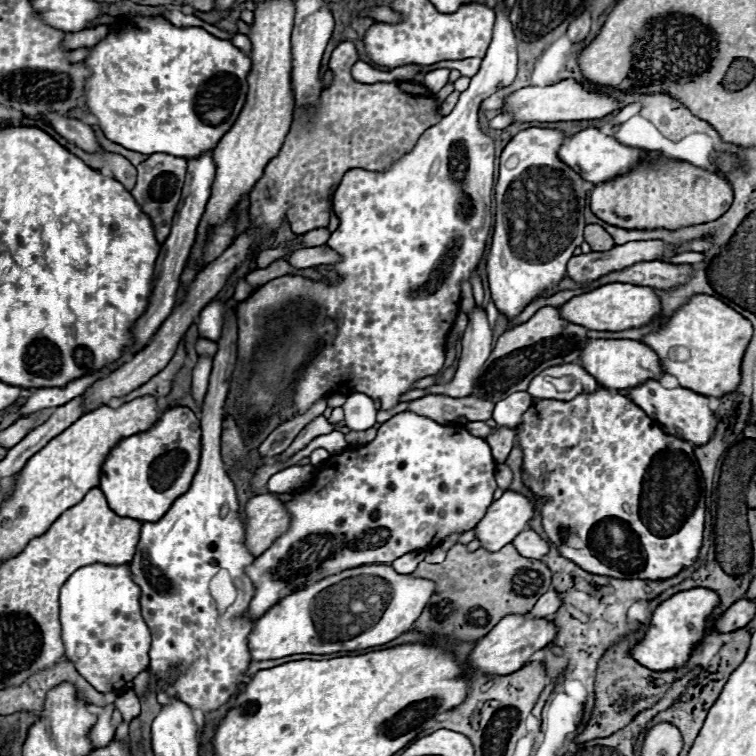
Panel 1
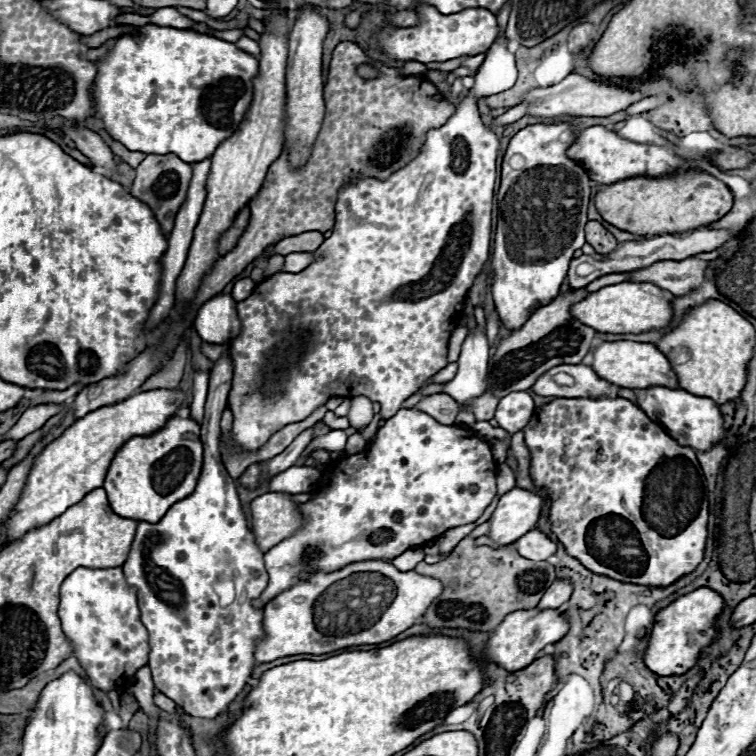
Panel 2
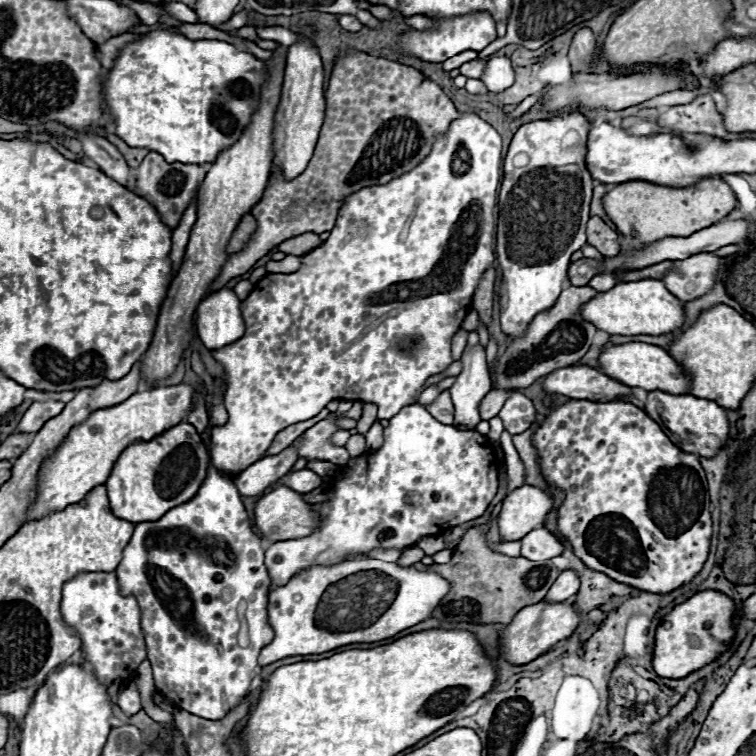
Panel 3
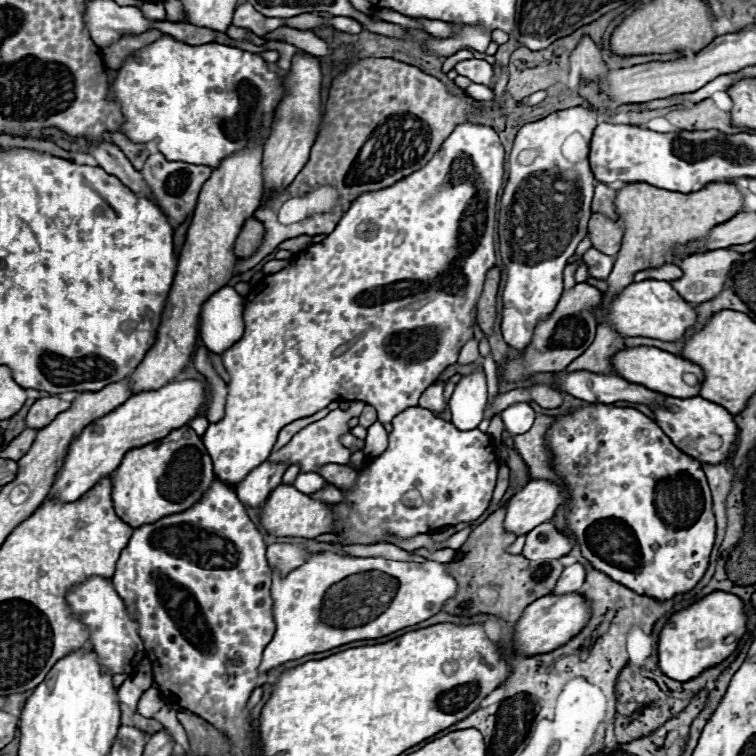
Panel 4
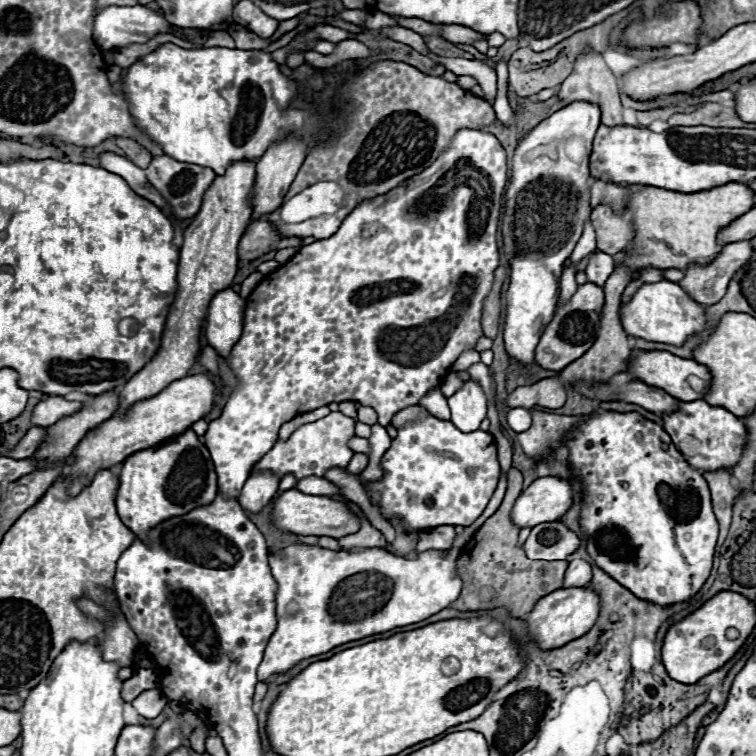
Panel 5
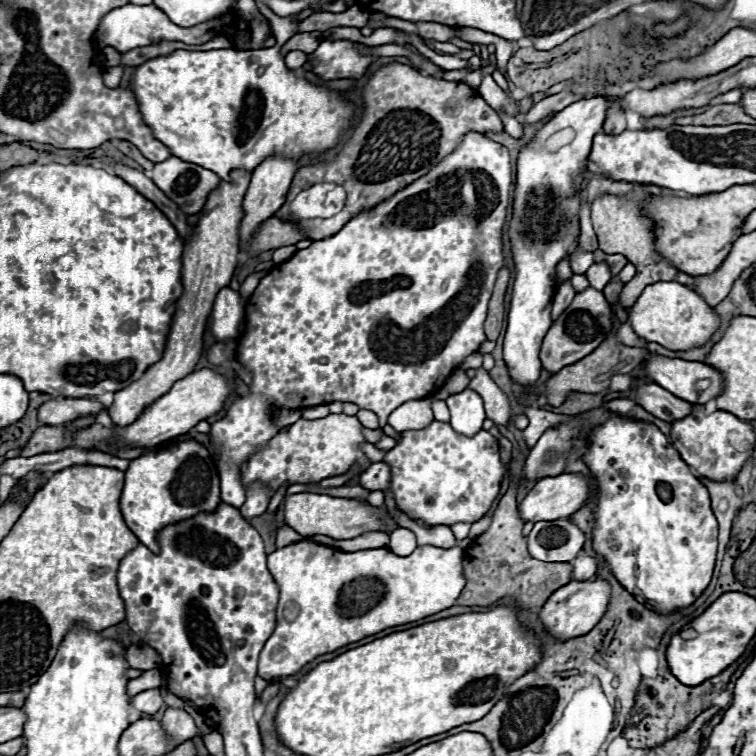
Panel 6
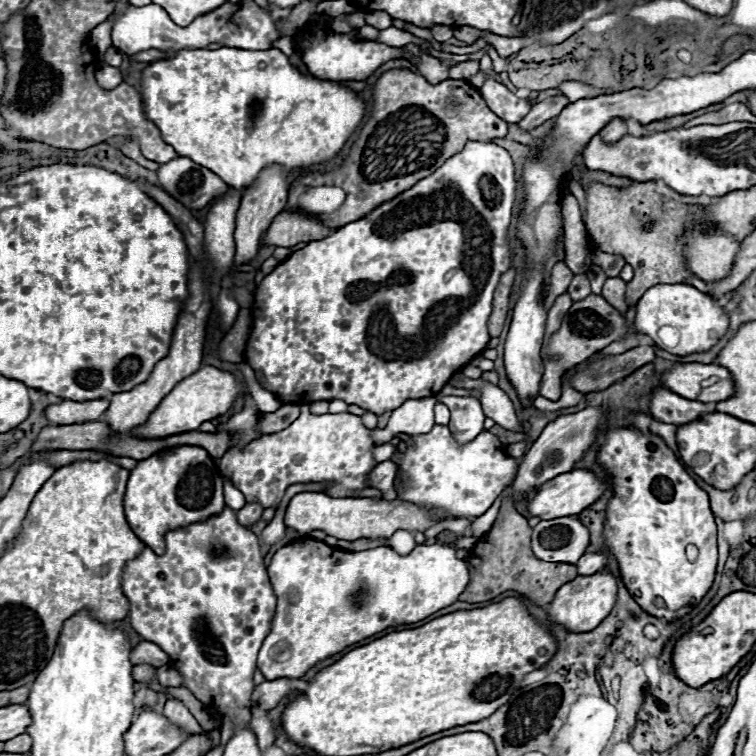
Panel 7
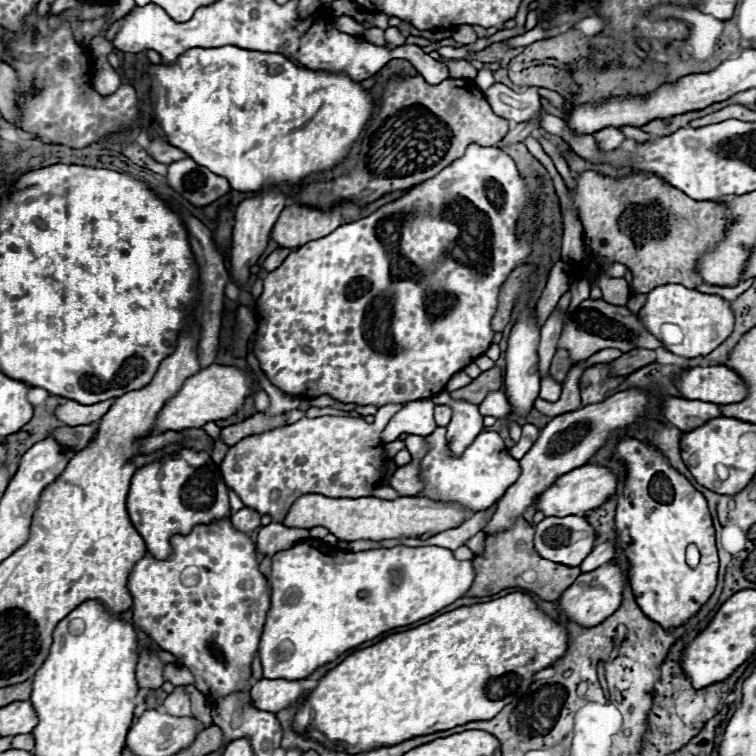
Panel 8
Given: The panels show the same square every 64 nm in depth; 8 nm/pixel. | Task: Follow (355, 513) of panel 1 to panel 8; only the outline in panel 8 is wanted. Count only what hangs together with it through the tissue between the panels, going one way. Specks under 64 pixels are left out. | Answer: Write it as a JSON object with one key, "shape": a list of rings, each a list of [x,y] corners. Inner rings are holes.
{"shape":[[[436,428],[430,436],[426,436],[426,442],[430,444],[430,450],[420,460],[424,490],[418,496],[428,496],[442,502],[458,502],[460,506],[480,512],[496,504],[500,496],[504,496],[506,488],[512,486],[520,476],[520,464],[510,456],[498,432],[480,432],[480,436],[476,436],[460,458],[452,458],[448,452],[446,428]]]}

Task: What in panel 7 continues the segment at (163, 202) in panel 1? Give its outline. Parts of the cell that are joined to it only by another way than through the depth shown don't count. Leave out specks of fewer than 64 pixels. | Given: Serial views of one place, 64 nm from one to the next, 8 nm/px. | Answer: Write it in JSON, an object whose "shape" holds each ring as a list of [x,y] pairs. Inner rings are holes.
{"shape":[[[174,158],[160,166],[158,178],[170,196],[192,210],[204,208],[210,200],[228,190],[228,184],[214,172],[184,158]]]}

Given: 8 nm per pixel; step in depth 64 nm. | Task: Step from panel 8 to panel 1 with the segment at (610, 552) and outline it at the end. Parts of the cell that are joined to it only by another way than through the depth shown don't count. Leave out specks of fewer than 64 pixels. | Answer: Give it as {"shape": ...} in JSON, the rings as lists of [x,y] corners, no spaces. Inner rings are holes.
{"shape":[[[550,588],[544,596],[540,596],[540,600],[536,602],[536,606],[530,610],[530,614],[532,614],[534,618],[552,616],[560,606],[562,606],[562,594],[556,592],[554,588]]]}

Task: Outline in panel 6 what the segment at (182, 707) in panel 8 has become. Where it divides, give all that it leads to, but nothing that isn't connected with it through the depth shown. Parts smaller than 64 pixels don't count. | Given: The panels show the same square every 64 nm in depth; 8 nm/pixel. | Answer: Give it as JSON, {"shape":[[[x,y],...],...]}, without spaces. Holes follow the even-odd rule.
{"shape":[[[168,706],[166,712],[164,712],[164,718],[162,718],[162,726],[170,734],[170,738],[176,746],[182,744],[184,740],[190,740],[190,738],[198,736],[198,728],[196,728],[194,718],[180,708],[170,708]]]}

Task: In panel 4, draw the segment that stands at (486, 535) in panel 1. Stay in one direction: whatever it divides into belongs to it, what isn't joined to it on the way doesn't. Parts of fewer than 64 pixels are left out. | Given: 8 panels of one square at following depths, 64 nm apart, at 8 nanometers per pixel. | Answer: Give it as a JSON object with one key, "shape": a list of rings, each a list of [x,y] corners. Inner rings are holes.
{"shape":[[[550,480],[528,482],[510,502],[504,528],[516,536],[550,522],[560,506],[564,506],[564,490]]]}

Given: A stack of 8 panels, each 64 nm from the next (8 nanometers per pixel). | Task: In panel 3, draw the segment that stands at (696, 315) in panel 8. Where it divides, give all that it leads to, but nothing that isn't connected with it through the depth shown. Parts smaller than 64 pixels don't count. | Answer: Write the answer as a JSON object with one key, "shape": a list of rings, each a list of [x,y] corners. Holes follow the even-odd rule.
{"shape":[[[638,280],[638,282],[624,282],[616,284],[608,292],[598,292],[596,298],[582,306],[582,316],[592,322],[596,328],[608,334],[622,334],[622,336],[662,336],[674,334],[684,326],[684,304],[666,288],[662,280]]]}

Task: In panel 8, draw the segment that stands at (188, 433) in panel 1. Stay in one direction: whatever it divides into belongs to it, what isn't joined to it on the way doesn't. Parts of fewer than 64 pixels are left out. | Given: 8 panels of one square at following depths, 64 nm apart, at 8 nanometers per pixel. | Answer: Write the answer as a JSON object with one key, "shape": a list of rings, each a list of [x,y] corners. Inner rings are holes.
{"shape":[[[180,450],[174,456],[164,458],[162,462],[154,462],[148,466],[142,466],[136,470],[130,492],[128,492],[128,514],[136,530],[146,542],[146,550],[156,558],[156,560],[166,560],[172,554],[170,538],[174,534],[190,534],[194,526],[198,524],[212,524],[216,520],[228,518],[230,516],[230,502],[228,502],[228,486],[222,480],[220,468],[212,462],[208,452],[194,452],[194,450]]]}

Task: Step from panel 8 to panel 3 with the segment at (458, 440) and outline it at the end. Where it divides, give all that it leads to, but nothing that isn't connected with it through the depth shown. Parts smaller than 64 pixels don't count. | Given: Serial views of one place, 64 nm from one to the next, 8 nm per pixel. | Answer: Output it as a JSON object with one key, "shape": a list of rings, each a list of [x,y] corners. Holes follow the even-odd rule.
{"shape":[[[478,344],[464,352],[462,366],[462,372],[450,388],[454,402],[454,426],[460,430],[474,430],[480,422],[480,402],[492,388],[484,348]]]}

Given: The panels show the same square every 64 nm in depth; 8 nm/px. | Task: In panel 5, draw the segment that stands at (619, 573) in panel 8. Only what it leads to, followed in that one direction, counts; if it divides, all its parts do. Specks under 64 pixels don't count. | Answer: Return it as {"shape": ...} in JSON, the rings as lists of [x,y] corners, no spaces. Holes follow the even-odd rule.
{"shape":[[[590,586],[560,588],[556,592],[550,592],[548,596],[544,596],[534,606],[534,610],[528,614],[528,618],[526,618],[528,636],[532,642],[536,642],[544,650],[560,648],[564,644],[568,644],[570,640],[584,636],[598,620],[598,614],[600,614],[600,596],[594,588],[590,588]]]}

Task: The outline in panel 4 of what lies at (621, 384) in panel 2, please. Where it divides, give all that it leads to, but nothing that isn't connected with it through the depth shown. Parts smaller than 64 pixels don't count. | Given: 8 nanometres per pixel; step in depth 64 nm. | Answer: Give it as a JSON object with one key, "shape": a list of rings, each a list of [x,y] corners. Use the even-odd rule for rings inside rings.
{"shape":[[[636,346],[636,348],[626,348],[626,350],[620,350],[618,354],[612,356],[612,368],[618,376],[622,376],[624,380],[632,382],[632,384],[642,384],[646,386],[648,390],[656,390],[656,392],[662,392],[666,396],[672,396],[672,398],[694,398],[698,396],[698,388],[694,386],[688,386],[682,376],[684,374],[696,374],[700,380],[704,380],[704,372],[700,366],[696,366],[694,362],[686,360],[686,358],[680,358],[680,356],[674,356],[666,350],[658,350],[658,348],[650,348],[650,346]]]}

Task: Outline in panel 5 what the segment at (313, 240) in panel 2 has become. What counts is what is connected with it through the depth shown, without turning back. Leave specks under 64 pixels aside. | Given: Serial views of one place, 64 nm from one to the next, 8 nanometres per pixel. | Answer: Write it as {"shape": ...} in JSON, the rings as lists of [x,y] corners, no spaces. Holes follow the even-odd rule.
{"shape":[[[256,220],[248,226],[248,230],[244,232],[240,246],[238,246],[238,256],[242,260],[256,260],[258,256],[270,252],[270,250],[280,250],[280,248],[298,248],[300,246],[300,238],[298,236],[288,236],[282,238],[278,228],[268,222],[268,220]]]}

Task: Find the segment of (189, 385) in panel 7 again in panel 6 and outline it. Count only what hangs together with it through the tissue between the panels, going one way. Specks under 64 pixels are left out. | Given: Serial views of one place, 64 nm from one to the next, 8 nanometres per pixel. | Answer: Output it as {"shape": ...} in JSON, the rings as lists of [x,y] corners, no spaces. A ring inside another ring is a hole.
{"shape":[[[202,368],[202,370],[188,374],[186,378],[178,380],[170,388],[170,392],[166,392],[154,404],[150,404],[134,424],[112,426],[112,430],[114,430],[118,444],[124,442],[128,446],[156,446],[160,442],[166,442],[170,438],[176,438],[176,436],[190,432],[198,422],[224,410],[228,396],[230,396],[228,378],[224,378],[222,374],[218,374],[210,368]]]}

